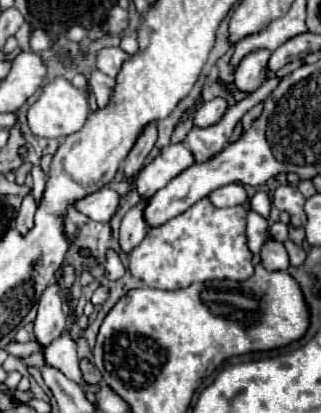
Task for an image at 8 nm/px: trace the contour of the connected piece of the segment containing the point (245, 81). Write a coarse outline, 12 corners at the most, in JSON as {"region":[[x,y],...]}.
{"region":[[254,50],[236,66],[236,88],[254,92],[268,76],[270,50]]}

